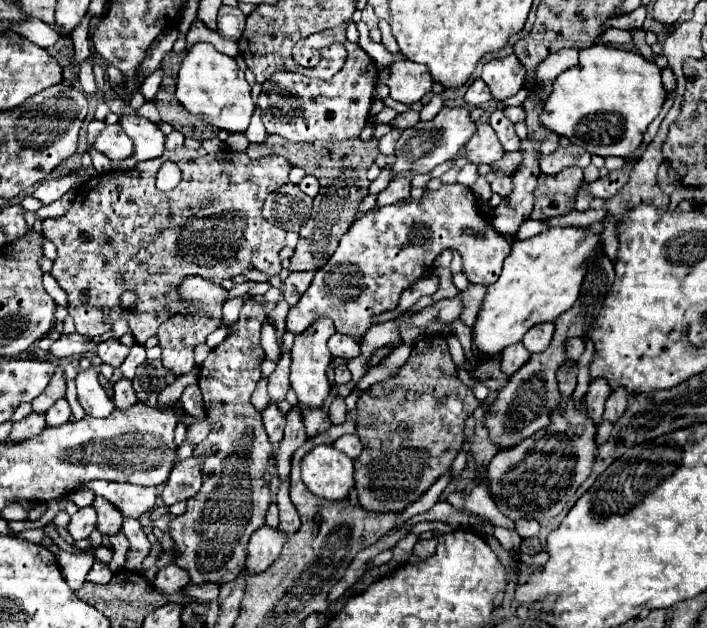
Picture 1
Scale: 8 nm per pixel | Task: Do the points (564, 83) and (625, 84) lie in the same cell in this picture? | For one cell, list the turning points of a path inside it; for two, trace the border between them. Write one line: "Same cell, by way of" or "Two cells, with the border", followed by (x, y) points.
Same cell, by way of (595, 88)

